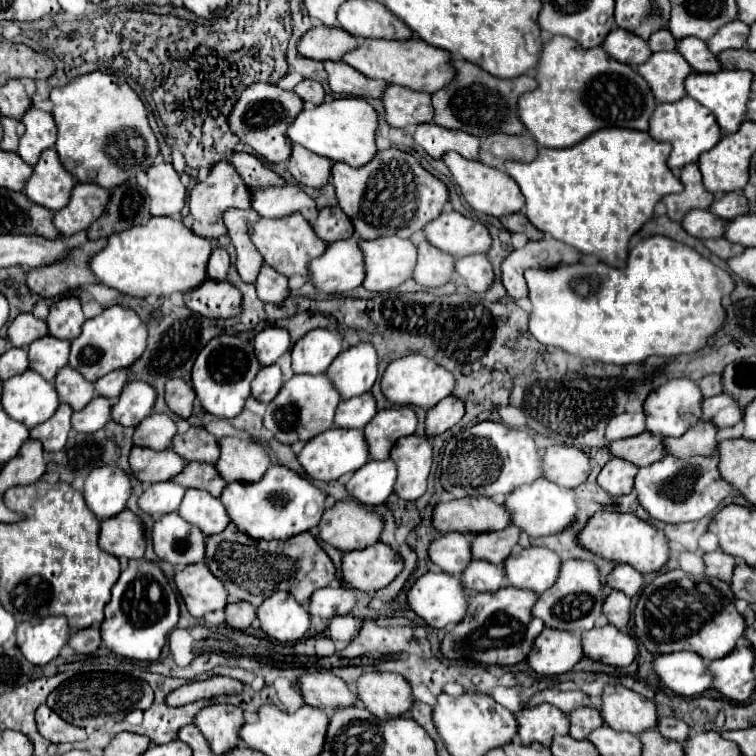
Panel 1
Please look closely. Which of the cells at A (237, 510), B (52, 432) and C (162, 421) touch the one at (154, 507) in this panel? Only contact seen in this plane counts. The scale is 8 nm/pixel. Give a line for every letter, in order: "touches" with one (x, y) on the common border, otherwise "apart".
A: apart
B: apart
C: apart

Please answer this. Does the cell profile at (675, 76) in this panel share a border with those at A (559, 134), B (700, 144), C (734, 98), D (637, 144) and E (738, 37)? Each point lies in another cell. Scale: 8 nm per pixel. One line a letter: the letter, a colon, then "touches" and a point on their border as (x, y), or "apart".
A: touches (647, 84)
B: touches (670, 102)
C: touches (683, 82)
D: apart
E: apart

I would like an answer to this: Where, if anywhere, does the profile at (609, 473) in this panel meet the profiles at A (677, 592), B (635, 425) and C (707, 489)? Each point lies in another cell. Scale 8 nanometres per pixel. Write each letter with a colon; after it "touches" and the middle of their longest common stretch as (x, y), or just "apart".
A: apart
B: apart
C: touches (635, 478)

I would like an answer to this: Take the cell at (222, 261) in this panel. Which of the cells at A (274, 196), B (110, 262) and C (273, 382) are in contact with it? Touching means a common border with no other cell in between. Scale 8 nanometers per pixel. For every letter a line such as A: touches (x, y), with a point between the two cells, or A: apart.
A: apart
B: touches (207, 262)
C: apart

